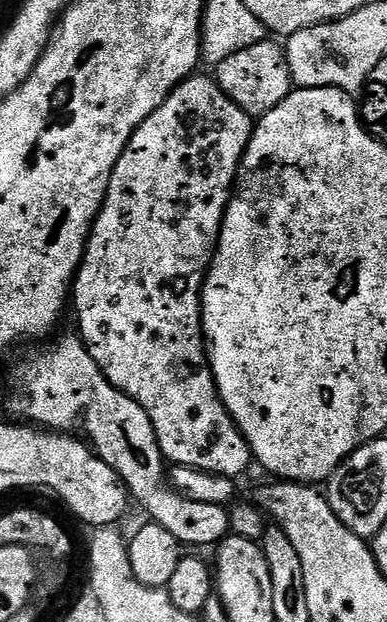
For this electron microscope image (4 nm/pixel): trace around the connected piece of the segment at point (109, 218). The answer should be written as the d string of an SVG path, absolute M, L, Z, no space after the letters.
M201 72L194 73L186 82L180 82L167 96L165 103L131 136L123 156L115 164L113 174L109 178L109 187L105 193L105 202L97 218L93 222L93 229L85 244L85 254L81 258L81 266L77 269L77 277L71 283L71 306L77 309L77 326L79 337L85 347L91 352L95 364L103 372L115 389L123 392L135 404L147 412L151 424L155 428L157 443L161 453L170 463L178 466L190 466L205 470L208 474L222 474L237 480L248 468L249 462L254 461L253 451L249 449L247 440L239 432L232 416L227 412L223 400L219 396L219 388L215 384L213 369L209 367L209 351L205 345L205 331L201 328L201 293L205 287L205 277L209 274L209 265L213 262L213 251L217 249L217 241L221 235L221 225L225 219L225 209L229 206L229 199L233 196L233 187L237 181L237 169L241 166L241 157L253 135L254 119L249 117L239 104L230 100L219 88L219 84L212 77L204 78Z

